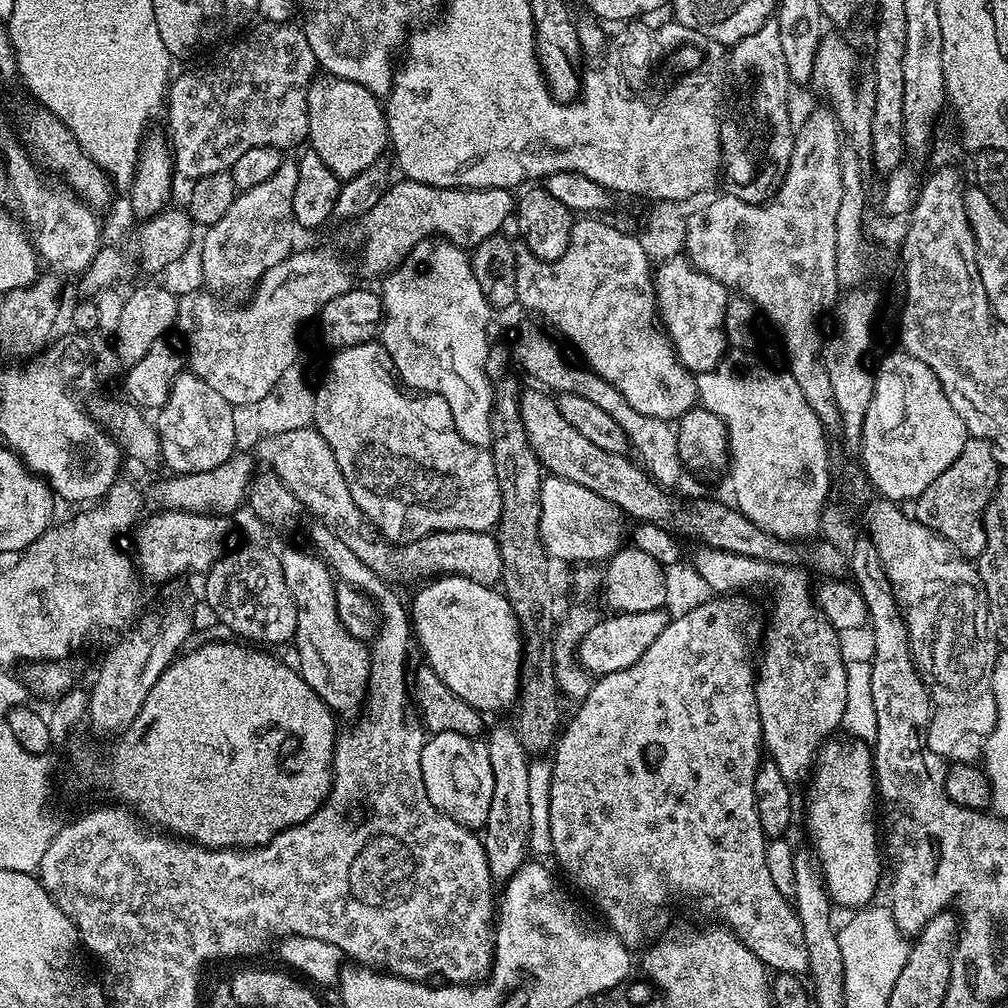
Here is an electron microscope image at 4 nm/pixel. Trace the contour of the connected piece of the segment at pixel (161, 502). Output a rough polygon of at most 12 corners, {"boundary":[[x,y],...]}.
{"boundary":[[233,454],[198,474],[146,488],[157,509],[232,514],[254,467]]}

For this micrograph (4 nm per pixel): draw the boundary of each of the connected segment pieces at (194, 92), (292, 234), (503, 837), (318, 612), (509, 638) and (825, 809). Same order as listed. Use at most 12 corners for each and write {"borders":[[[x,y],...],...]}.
{"borders":[[[253,23],[166,92],[177,177],[309,139],[314,50]],[[298,162],[243,189],[200,244],[213,294],[303,249]],[[510,723],[486,736],[494,798],[482,829],[493,881],[529,859],[530,755]],[[313,551],[279,553],[300,677],[337,717],[363,709],[369,645],[338,618]],[[439,575],[410,623],[481,713],[517,703],[523,640],[503,591]],[[829,739],[808,832],[833,905],[877,898],[873,749]]]}

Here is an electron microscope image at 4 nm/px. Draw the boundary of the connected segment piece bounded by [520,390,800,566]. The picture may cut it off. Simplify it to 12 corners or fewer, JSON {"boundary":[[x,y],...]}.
{"boundary":[[547,391],[520,393],[551,475],[700,546],[798,566],[800,545],[731,503],[680,501],[602,450]]}

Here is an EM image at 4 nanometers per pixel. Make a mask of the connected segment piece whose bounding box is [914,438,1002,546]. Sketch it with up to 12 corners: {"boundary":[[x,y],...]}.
{"boundary":[[987,440],[958,458],[914,500],[914,519],[963,546],[1002,469]]}

